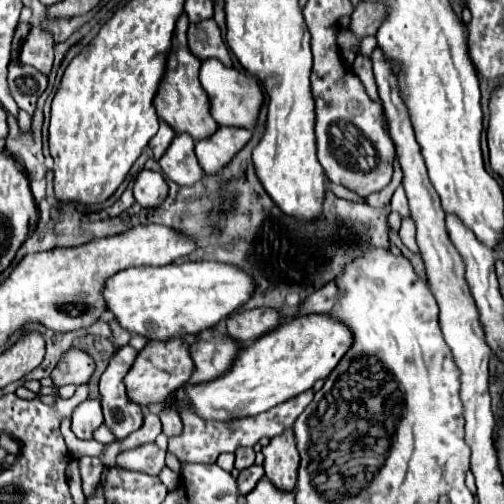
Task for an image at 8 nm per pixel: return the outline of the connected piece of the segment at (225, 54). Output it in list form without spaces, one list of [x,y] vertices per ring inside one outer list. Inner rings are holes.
[[[214,18],[202,20],[198,24],[190,24],[188,28],[188,46],[194,56],[200,60],[206,58],[218,58],[224,66],[232,66],[230,52],[222,40],[220,28],[214,22]]]

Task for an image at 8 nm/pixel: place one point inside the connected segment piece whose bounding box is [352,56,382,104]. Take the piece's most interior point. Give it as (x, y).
(362, 67)

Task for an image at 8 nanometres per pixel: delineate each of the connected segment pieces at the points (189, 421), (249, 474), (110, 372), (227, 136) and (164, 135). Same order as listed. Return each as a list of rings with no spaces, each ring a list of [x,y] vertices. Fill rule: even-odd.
[[[312,390],[302,392],[294,400],[288,400],[286,404],[278,404],[278,408],[272,408],[258,416],[248,416],[246,420],[234,420],[234,424],[210,424],[206,420],[198,420],[198,416],[194,416],[194,412],[190,412],[190,408],[186,408],[180,414],[180,418],[184,422],[184,432],[182,432],[182,436],[168,440],[168,452],[174,454],[184,464],[214,464],[222,452],[232,452],[240,446],[254,446],[264,436],[274,438],[274,436],[282,434],[286,428],[292,428],[294,420],[310,404],[312,396],[314,396]]]
[[[256,464],[250,466],[250,468],[246,468],[246,470],[242,470],[240,476],[238,476],[238,494],[246,496],[258,484],[258,480],[262,476],[264,476],[264,468],[256,466]]]
[[[122,346],[110,360],[108,368],[100,378],[100,396],[104,410],[104,424],[112,430],[112,434],[122,440],[130,432],[142,426],[142,408],[132,402],[124,388],[124,376],[134,364],[136,350],[130,346]]]
[[[220,126],[212,136],[196,142],[196,156],[204,172],[218,172],[224,168],[248,140],[252,132],[236,126]]]
[[[160,120],[160,130],[158,130],[158,134],[148,144],[152,148],[152,152],[154,152],[154,160],[160,160],[160,156],[166,152],[166,148],[170,146],[174,136],[176,136],[174,130],[164,120]]]

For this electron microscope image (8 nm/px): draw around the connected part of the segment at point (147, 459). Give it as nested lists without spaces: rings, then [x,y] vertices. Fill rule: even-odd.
[[[146,444],[142,448],[118,454],[116,464],[122,468],[130,468],[130,470],[144,472],[150,476],[158,476],[162,472],[162,468],[166,466],[164,456],[166,456],[166,452],[160,450],[156,444]]]

